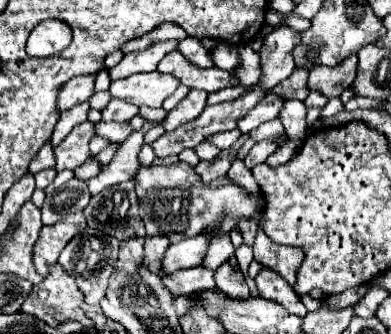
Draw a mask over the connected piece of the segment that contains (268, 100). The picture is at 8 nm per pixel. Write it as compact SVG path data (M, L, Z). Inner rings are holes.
M267 94L265 100L261 100L245 118L239 120L239 130L251 132L259 124L279 118L279 108L283 108L283 98L275 96L275 94Z

